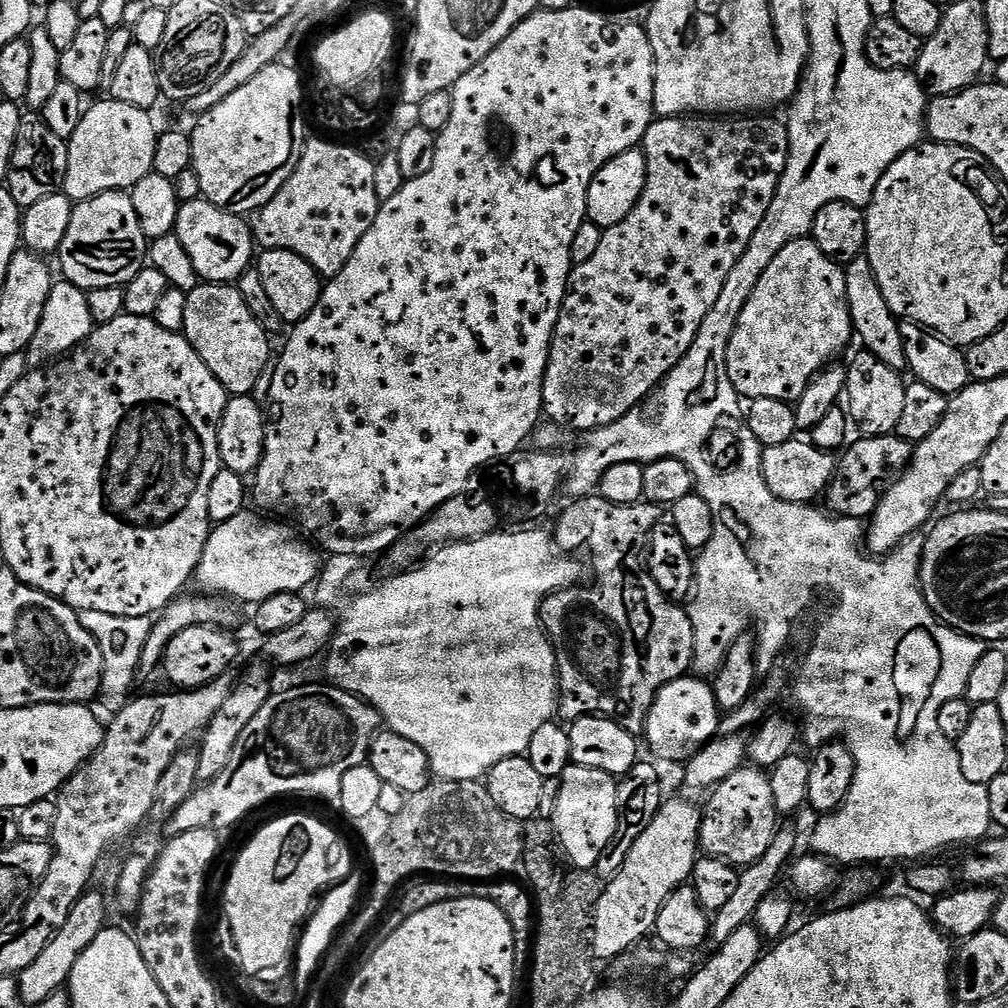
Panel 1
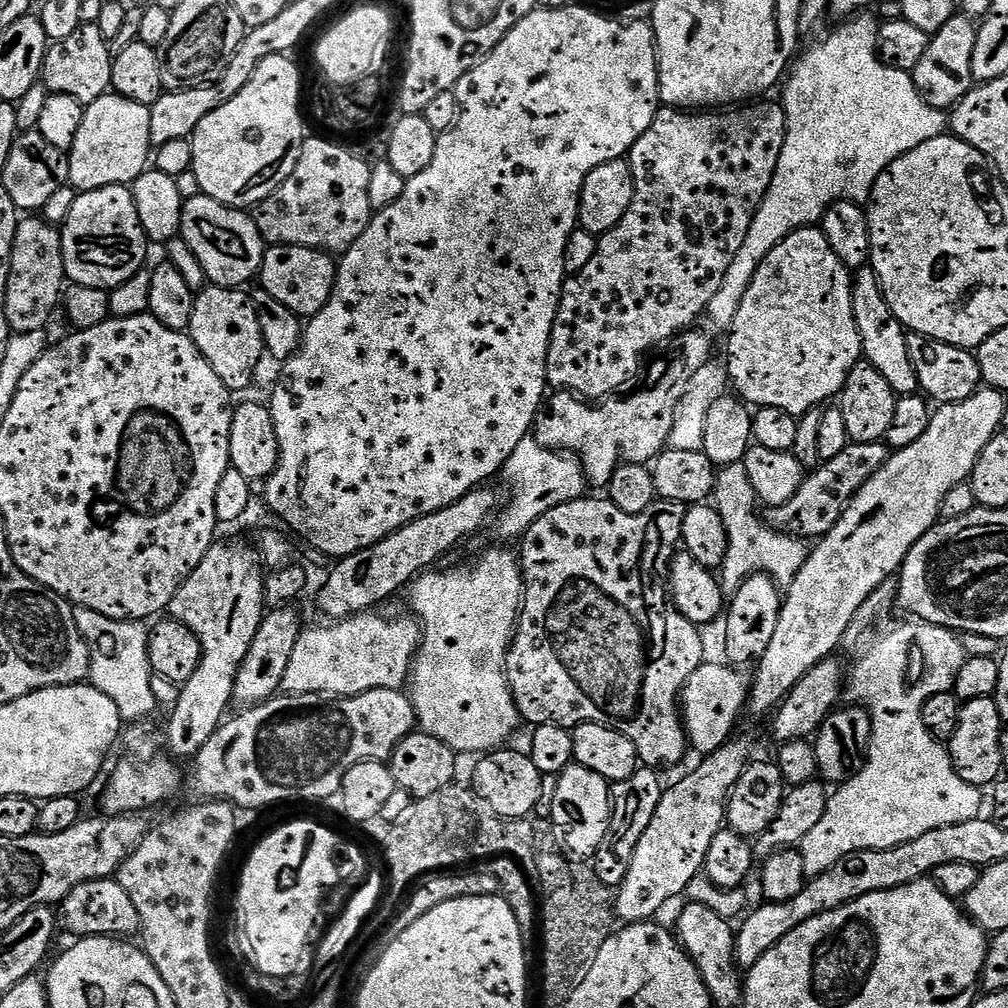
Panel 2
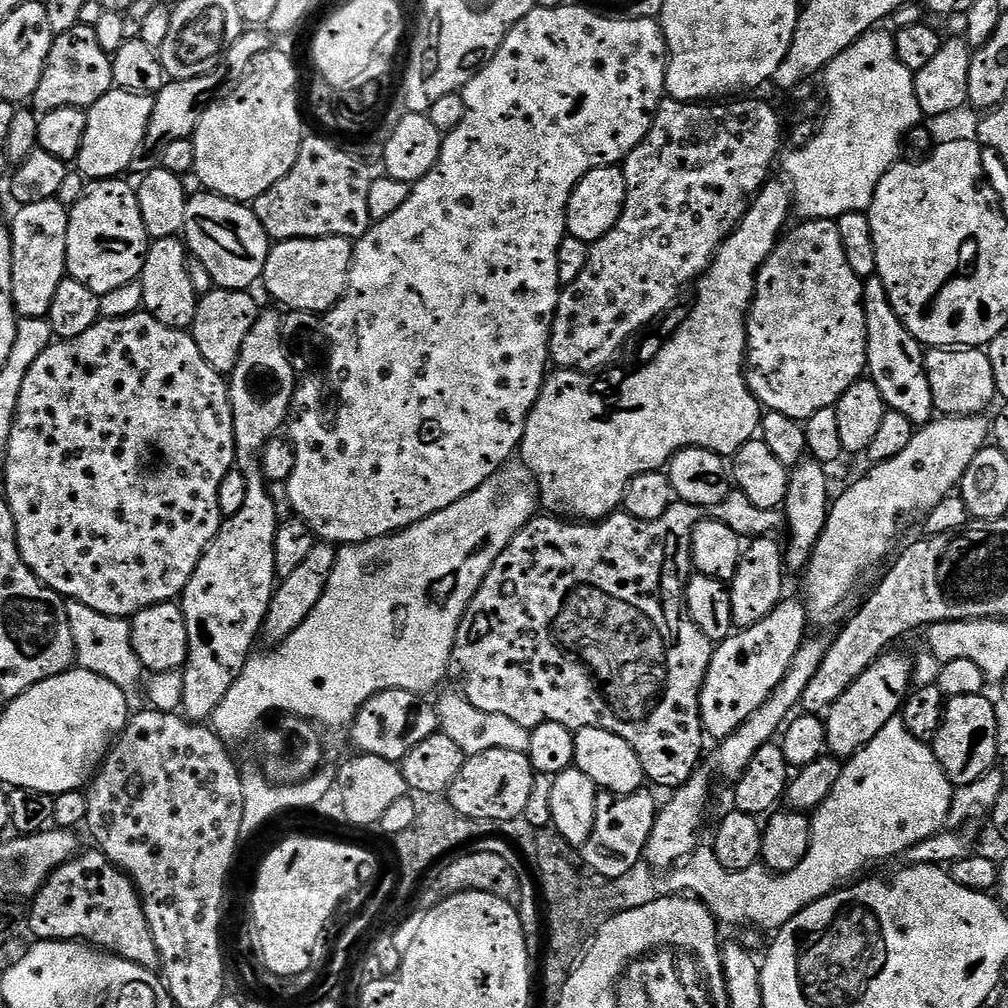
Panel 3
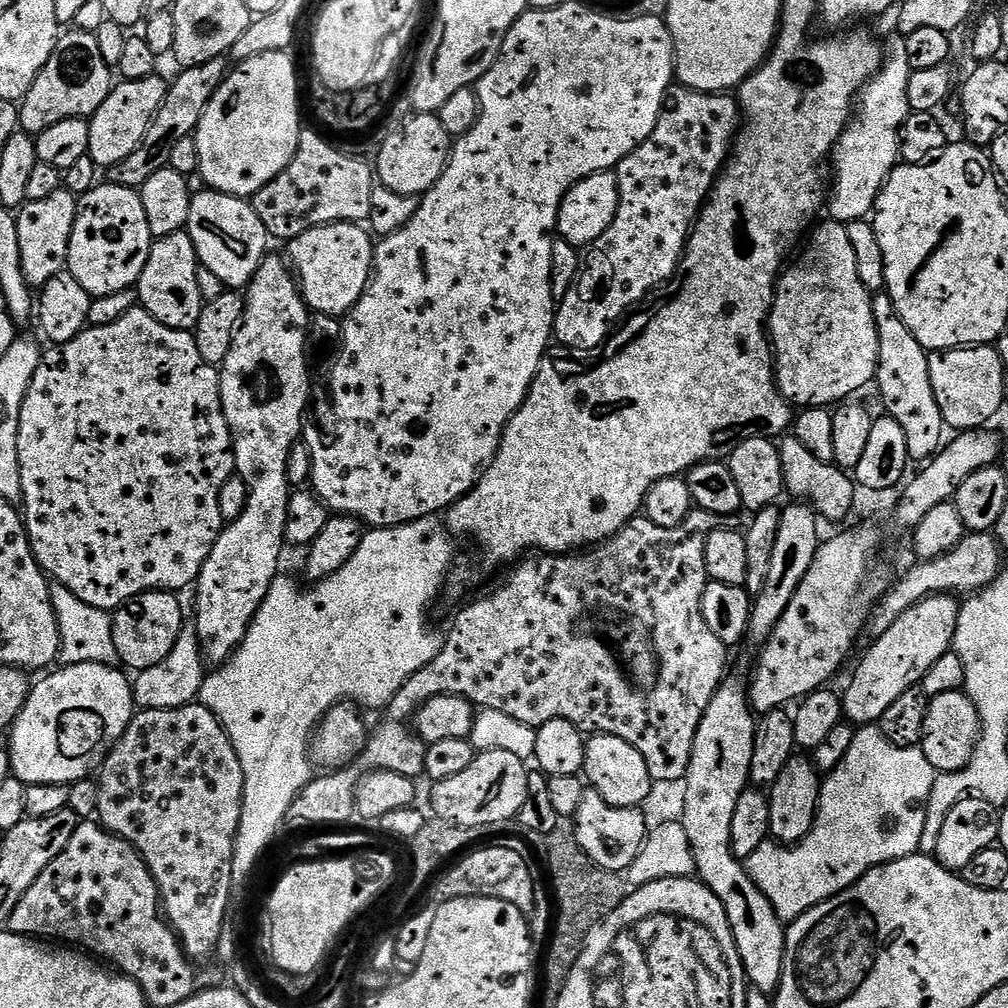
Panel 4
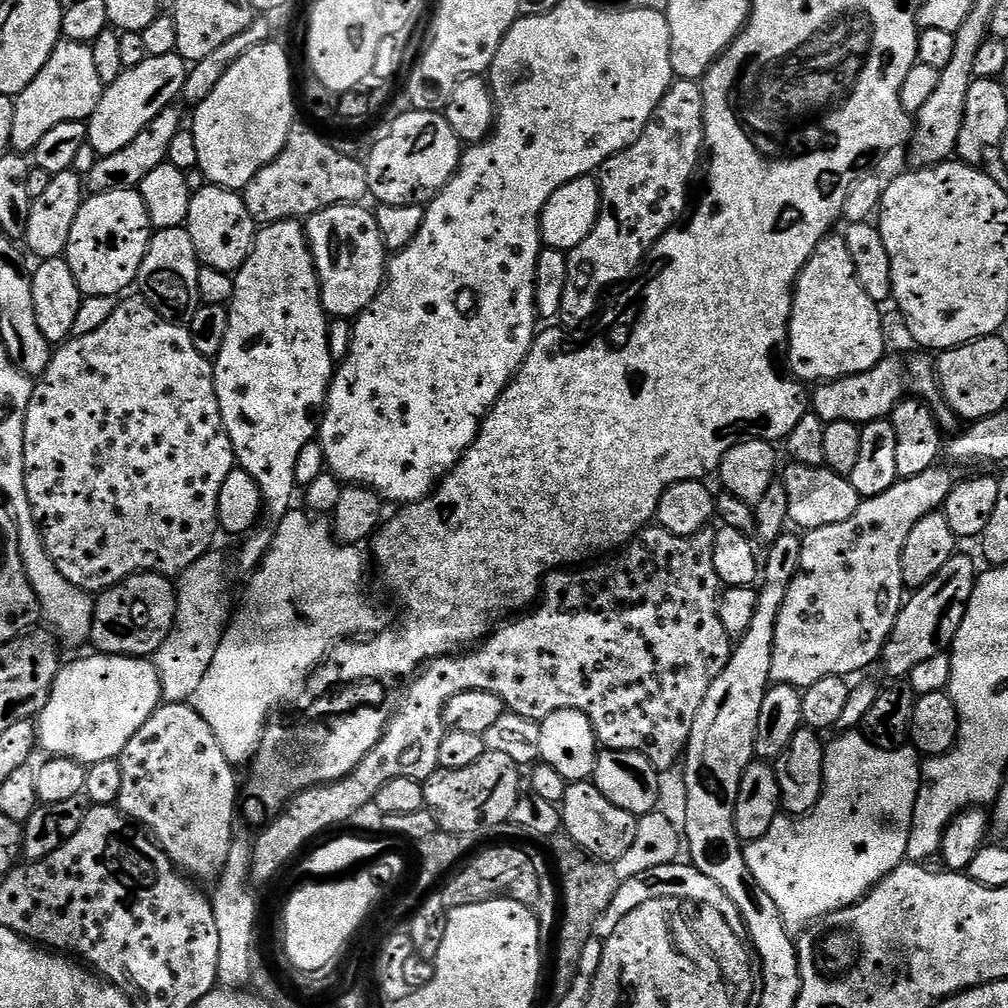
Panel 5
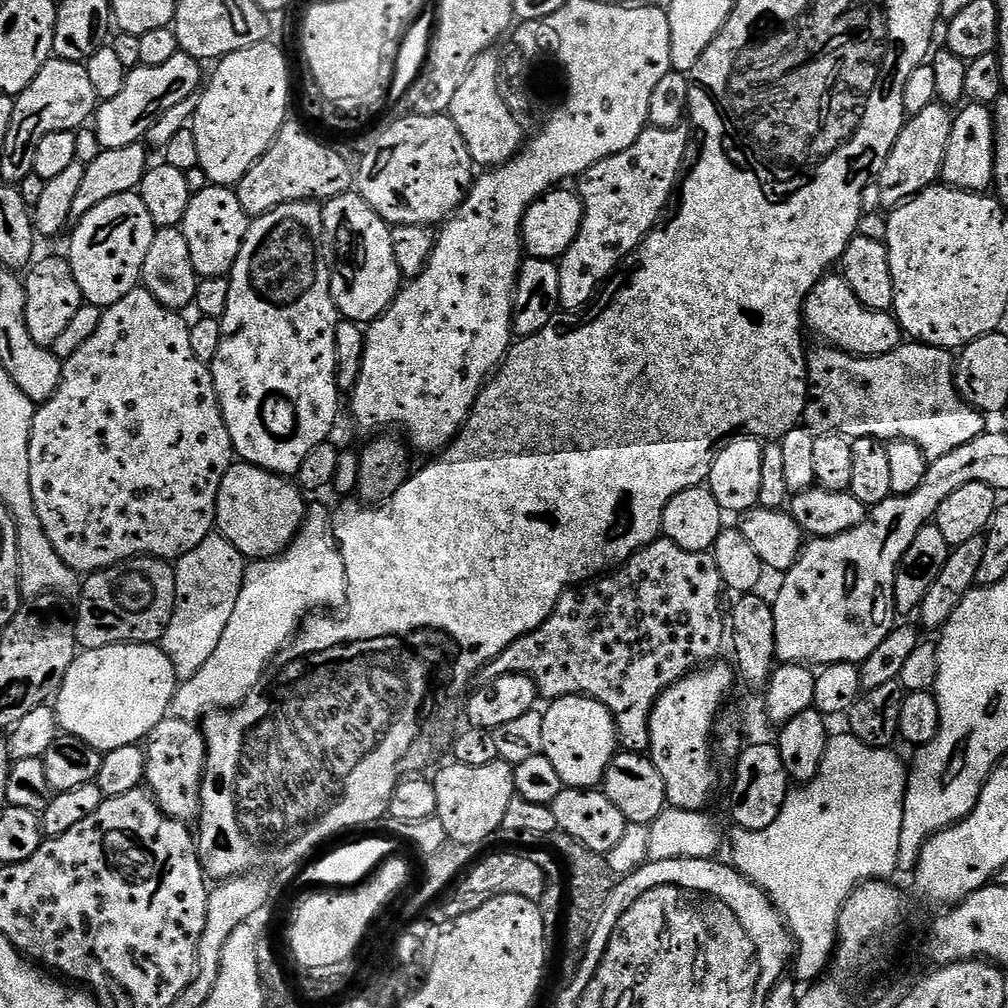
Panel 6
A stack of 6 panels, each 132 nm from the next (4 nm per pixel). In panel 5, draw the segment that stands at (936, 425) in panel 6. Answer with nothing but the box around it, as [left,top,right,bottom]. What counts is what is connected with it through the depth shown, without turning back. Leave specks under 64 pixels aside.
[811,354,958,433]

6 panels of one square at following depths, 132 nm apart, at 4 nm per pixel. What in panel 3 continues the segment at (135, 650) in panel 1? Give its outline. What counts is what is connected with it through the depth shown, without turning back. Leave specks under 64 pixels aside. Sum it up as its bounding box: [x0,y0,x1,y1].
[66,600,146,709]

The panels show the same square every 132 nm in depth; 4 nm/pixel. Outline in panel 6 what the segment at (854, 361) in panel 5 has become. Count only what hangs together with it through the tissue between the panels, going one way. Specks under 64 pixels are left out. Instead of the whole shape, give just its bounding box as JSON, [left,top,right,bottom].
[802,274,902,356]

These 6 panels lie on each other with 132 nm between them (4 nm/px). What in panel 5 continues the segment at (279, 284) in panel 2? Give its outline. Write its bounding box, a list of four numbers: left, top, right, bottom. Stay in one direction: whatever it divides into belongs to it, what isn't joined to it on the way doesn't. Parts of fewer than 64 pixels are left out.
[306,203,386,318]

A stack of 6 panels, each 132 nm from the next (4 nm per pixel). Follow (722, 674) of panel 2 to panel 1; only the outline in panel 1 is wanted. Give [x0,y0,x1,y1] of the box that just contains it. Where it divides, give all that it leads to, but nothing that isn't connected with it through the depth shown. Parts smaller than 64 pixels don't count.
[643,674,722,762]

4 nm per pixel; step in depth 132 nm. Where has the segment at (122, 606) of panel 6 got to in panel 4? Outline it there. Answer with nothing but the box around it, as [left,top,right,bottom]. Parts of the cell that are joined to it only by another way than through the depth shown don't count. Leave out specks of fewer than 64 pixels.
[112,592,184,672]

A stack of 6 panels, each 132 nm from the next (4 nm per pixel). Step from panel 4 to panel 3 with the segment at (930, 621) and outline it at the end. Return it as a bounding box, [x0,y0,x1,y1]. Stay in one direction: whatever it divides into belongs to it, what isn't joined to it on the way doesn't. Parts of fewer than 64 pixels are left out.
[824,650,914,758]

